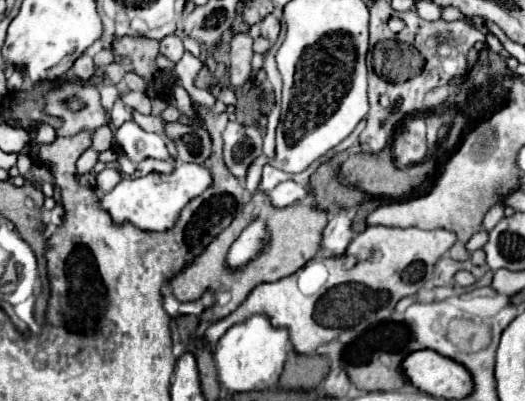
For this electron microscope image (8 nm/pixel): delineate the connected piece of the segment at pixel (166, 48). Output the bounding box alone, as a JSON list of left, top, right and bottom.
[161,35,185,63]

